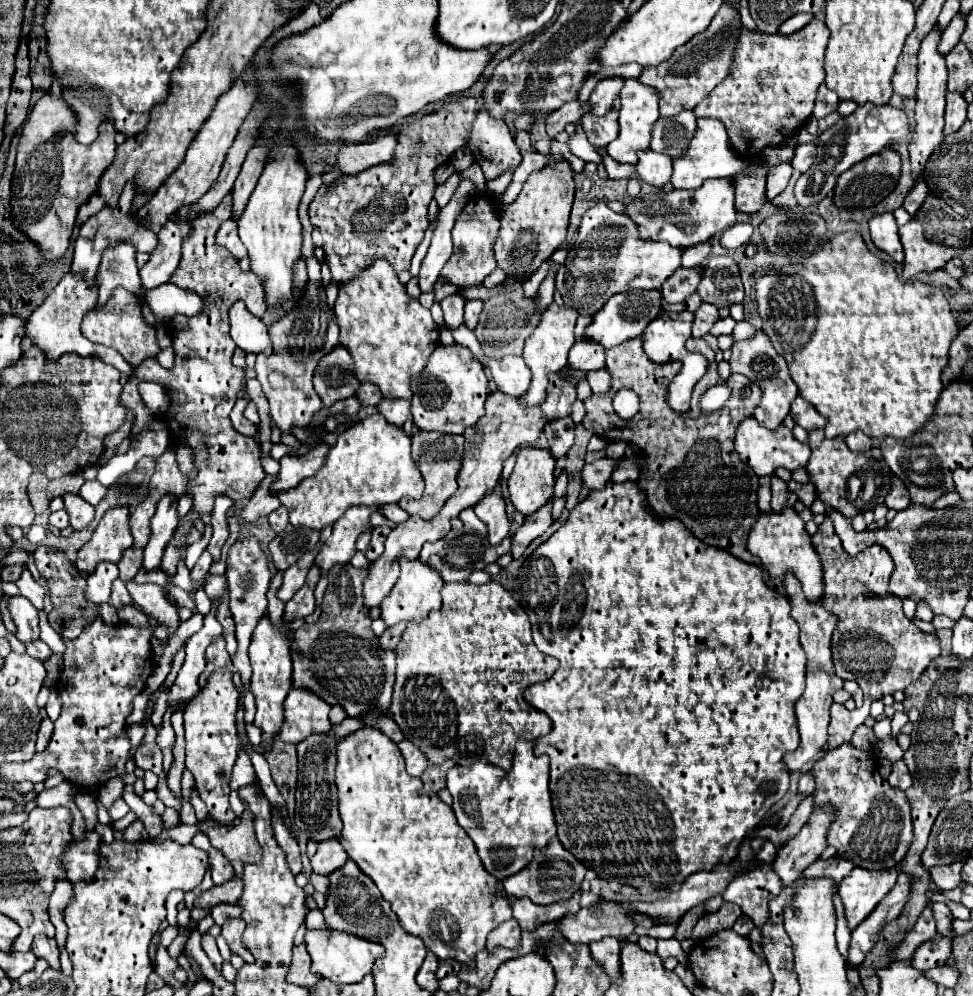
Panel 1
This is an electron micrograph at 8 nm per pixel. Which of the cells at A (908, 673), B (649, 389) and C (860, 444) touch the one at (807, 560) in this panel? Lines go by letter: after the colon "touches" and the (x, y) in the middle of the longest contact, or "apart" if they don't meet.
A: touches (823, 568)
B: touches (748, 538)
C: apart

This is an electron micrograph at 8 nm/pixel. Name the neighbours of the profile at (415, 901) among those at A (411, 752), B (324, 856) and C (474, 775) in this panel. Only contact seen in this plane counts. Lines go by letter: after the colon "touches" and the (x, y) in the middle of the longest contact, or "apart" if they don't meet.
A: touches (404, 762)
B: touches (343, 848)
C: touches (474, 845)

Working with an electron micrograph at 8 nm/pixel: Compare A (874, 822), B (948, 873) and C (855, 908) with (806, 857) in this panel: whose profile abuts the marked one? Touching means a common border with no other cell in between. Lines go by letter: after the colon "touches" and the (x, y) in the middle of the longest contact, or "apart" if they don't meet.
A: touches (829, 821)
B: apart
C: apart

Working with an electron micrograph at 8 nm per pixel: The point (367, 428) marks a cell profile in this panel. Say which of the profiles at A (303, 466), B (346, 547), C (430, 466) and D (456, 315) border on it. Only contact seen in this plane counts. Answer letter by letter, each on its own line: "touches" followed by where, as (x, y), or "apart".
A: touches (310, 476)
B: touches (351, 507)
C: touches (417, 467)
D: apart

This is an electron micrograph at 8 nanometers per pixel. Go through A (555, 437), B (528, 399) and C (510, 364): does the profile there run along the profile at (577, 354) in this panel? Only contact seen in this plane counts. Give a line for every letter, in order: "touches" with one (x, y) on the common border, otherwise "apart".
A: apart
B: touches (569, 351)
C: apart

